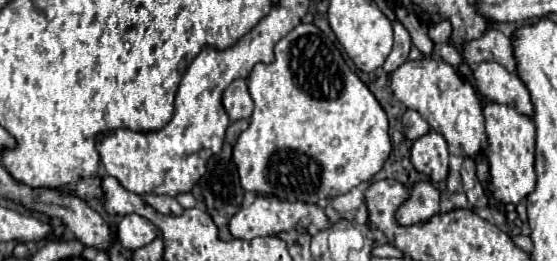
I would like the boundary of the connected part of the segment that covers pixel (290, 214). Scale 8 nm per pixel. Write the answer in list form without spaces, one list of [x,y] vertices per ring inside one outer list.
[[[257,196],[255,202],[249,208],[241,208],[229,222],[229,232],[233,238],[239,240],[253,240],[257,236],[269,236],[269,234],[277,234],[277,232],[287,232],[287,230],[299,230],[299,226],[303,226],[305,230],[309,230],[309,234],[317,234],[319,230],[327,228],[327,216],[319,206],[305,206],[301,202],[289,204],[289,202],[281,202],[277,198],[265,198],[265,196]]]

